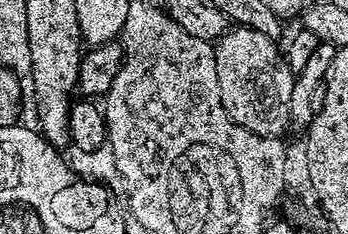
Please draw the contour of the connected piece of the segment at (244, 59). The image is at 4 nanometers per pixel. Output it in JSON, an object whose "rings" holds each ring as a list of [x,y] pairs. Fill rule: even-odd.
{"rings":[[[233,27],[213,45],[215,71],[219,71],[219,95],[223,99],[223,107],[227,111],[227,115],[231,115],[231,119],[235,123],[239,123],[239,127],[264,137],[281,137],[284,129],[290,128],[291,125],[289,112],[291,111],[291,91],[295,75],[289,70],[282,46],[279,47],[277,44],[278,42],[274,38],[263,35],[263,31]]]}

